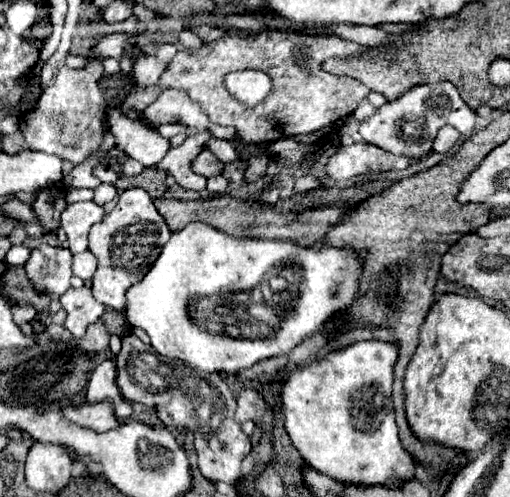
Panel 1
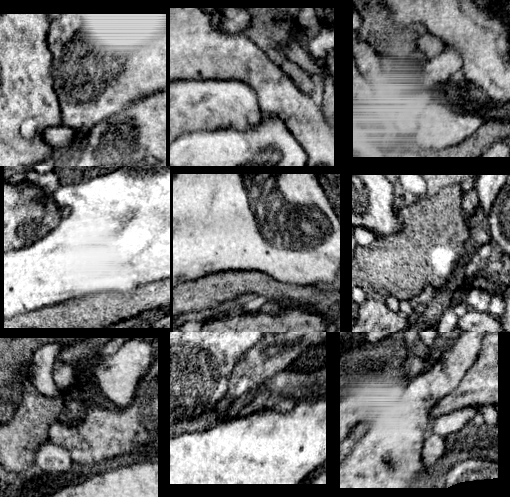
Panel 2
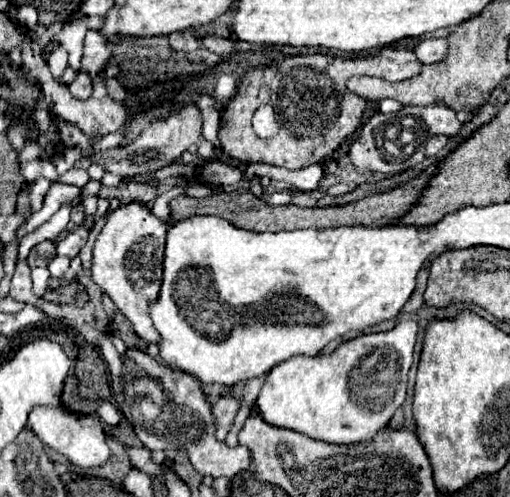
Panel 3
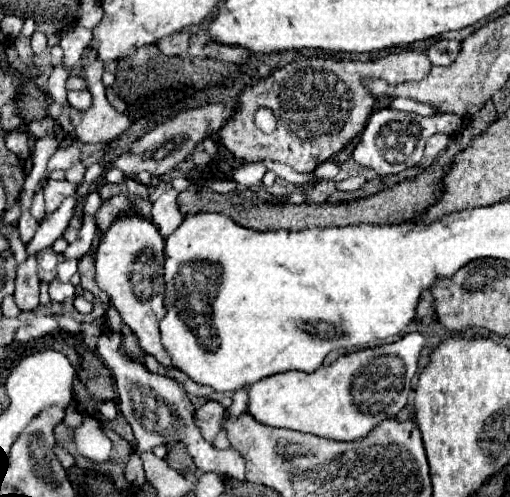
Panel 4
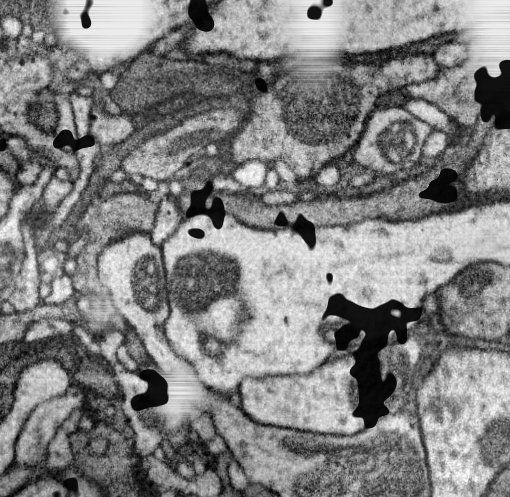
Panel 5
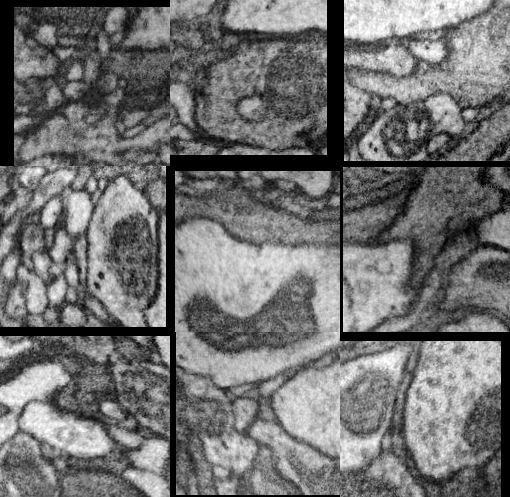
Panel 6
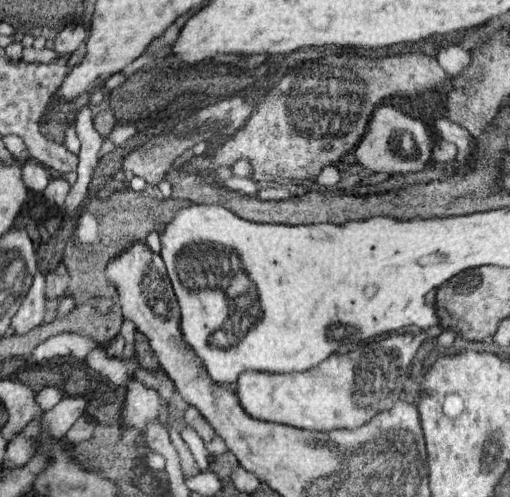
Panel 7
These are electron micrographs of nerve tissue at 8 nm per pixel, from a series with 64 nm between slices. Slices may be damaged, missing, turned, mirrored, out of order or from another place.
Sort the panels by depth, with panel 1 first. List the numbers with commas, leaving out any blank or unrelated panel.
1, 6, 3, 4, 5, 7, 2

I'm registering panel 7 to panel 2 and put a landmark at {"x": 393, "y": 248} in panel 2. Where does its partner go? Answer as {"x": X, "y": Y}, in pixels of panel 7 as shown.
{"x": 128, "y": 242}

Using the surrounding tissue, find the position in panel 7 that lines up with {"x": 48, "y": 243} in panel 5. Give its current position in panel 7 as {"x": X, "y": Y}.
{"x": 54, "y": 251}

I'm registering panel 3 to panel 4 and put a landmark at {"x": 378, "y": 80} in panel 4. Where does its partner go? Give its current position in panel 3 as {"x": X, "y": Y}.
{"x": 374, "y": 81}

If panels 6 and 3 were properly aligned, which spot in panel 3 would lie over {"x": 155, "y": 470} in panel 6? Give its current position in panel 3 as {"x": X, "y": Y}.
{"x": 153, "y": 482}

